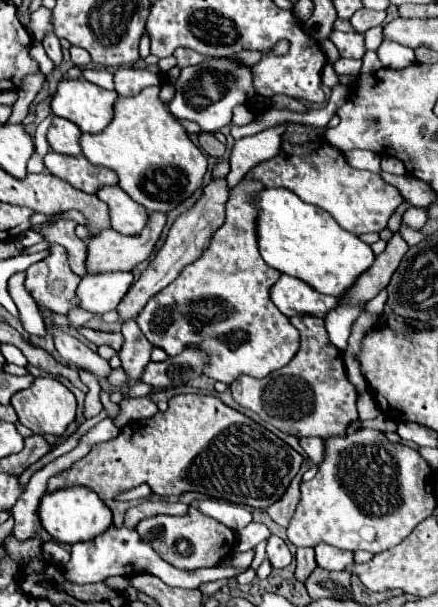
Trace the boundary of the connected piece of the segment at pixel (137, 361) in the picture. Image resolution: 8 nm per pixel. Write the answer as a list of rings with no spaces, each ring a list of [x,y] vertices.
[[[135,320],[125,322],[121,332],[125,336],[125,344],[123,344],[121,352],[119,352],[121,366],[127,370],[129,380],[139,380],[141,374],[143,374],[143,368],[149,362],[153,346],[147,342],[147,338],[143,338],[143,334],[141,334]]]

